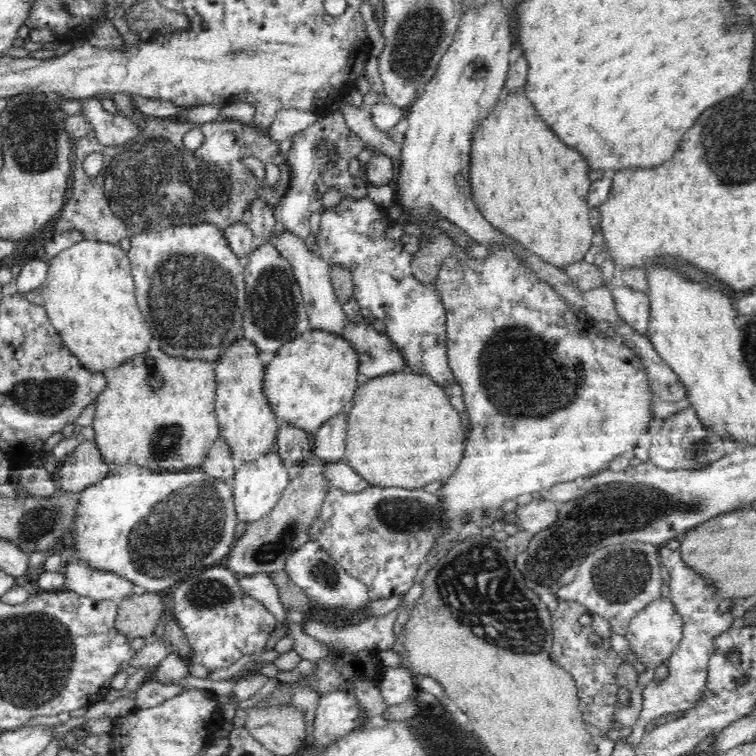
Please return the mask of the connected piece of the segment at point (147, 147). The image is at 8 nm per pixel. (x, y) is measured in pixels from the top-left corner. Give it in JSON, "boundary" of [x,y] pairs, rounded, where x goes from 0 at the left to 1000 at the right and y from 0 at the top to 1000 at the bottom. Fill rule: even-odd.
{"boundary":[[[194,156],[180,161],[188,169],[188,177],[161,193],[138,193],[126,175],[101,184],[95,205],[95,246],[77,296],[71,299],[73,307],[87,310],[99,306],[114,317],[153,324],[163,315],[187,307],[267,292],[278,292],[296,304],[320,291],[339,261],[365,272],[381,254],[386,226],[378,206],[370,204],[370,189],[360,180],[344,180],[325,204],[343,213],[347,226],[352,217],[362,217],[370,225],[364,243],[347,241],[347,246],[341,246],[339,233],[320,214],[323,163],[291,159],[262,165],[234,156]],[[255,168],[265,169],[270,179],[269,189],[259,198],[249,197],[241,189],[242,179]],[[122,201],[132,201],[138,206],[136,221],[126,234],[116,233],[108,222]]]}

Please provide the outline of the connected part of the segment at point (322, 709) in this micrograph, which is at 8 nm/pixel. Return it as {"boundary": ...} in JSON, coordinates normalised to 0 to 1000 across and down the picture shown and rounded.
{"boundary":[[[437,915],[423,921],[417,942],[414,983],[410,989],[434,985],[472,960],[476,930],[466,915]]]}

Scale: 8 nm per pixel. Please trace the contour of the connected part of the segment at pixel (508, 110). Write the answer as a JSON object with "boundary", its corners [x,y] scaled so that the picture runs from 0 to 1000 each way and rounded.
{"boundary":[[[690,118],[680,122],[665,124],[655,135],[653,143],[626,169],[623,180],[623,204],[622,204],[622,233],[623,233],[623,261],[631,270],[632,278],[638,282],[638,286],[651,296],[651,299],[661,306],[667,312],[675,310],[680,317],[698,331],[717,340],[718,345],[722,345],[737,353],[747,353],[758,347],[770,344],[772,337],[780,325],[783,325],[783,312],[786,312],[786,304],[778,292],[778,280],[780,274],[775,270],[775,257],[778,257],[778,249],[780,249],[780,220],[778,220],[778,212],[770,206],[770,201],[765,201],[762,196],[754,196],[749,193],[733,175],[730,169],[722,164],[722,159],[714,153],[714,148],[709,146],[709,140],[704,138],[701,128],[696,127],[696,123],[690,122]]]}

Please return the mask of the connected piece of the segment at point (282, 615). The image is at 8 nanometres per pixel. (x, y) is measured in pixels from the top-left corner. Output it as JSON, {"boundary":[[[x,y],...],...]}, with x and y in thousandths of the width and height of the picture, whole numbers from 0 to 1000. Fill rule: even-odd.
{"boundary":[[[354,757],[315,762],[316,779],[358,810],[369,823],[380,817],[380,807],[374,803],[372,790],[365,780]]]}

